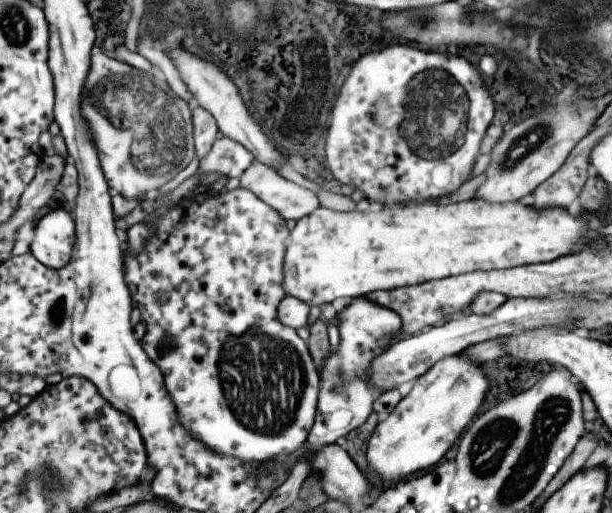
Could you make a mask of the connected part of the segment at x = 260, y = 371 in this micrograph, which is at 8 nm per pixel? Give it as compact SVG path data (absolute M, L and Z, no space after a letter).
M243 186L224 193L213 190L206 195L207 198L203 202L197 202L192 193L191 196L183 198L166 211L163 217L144 222L154 230L153 234L145 244L145 250L139 254L131 252L129 246L124 244L123 272L125 272L127 288L131 291L131 300L134 302L136 320L142 321L146 326L146 333L140 343L147 356L163 374L165 388L175 404L175 410L179 412L179 424L183 424L183 428L187 428L187 432L191 432L191 436L195 436L195 440L199 440L207 448L213 448L223 456L243 460L243 464L249 464L251 468L259 468L261 472L271 474L275 472L275 464L283 464L289 456L294 455L305 444L307 434L317 416L320 391L318 370L309 354L307 343L301 340L293 328L281 324L277 317L279 303L286 296L282 285L283 267L290 231L285 218L275 208L271 208L269 204Z

